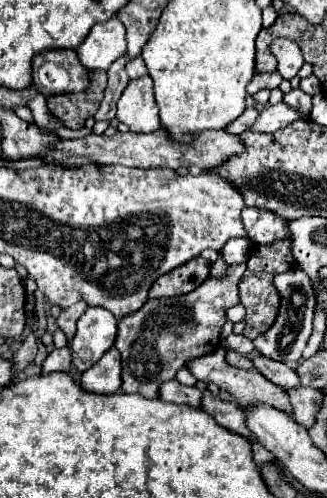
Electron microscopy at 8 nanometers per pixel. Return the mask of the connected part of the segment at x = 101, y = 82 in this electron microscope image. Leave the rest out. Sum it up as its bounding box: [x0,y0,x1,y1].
[48,71,106,129]

